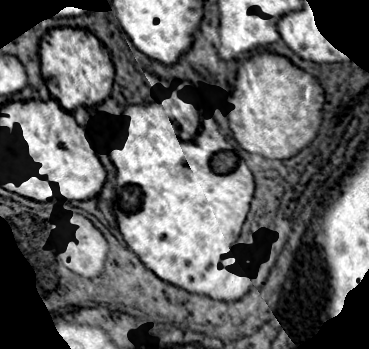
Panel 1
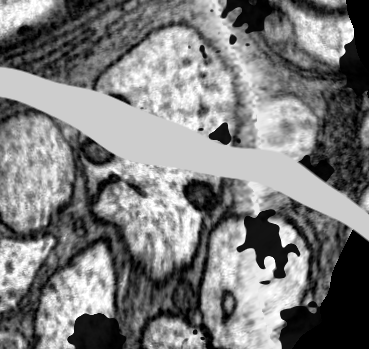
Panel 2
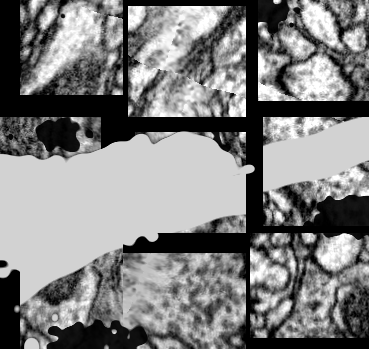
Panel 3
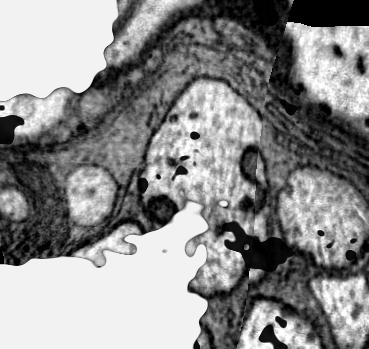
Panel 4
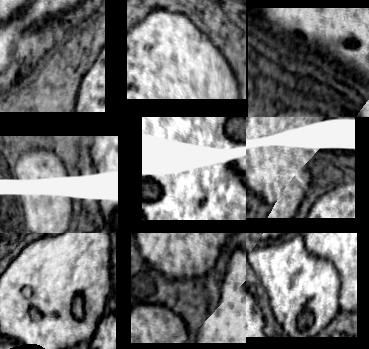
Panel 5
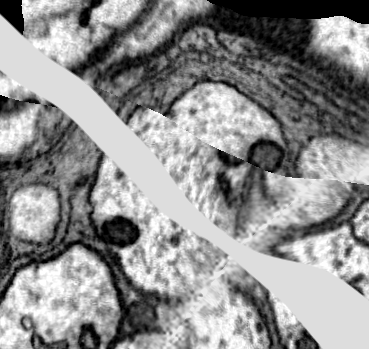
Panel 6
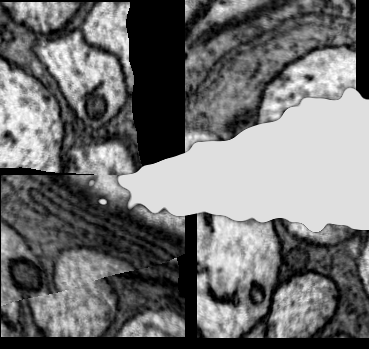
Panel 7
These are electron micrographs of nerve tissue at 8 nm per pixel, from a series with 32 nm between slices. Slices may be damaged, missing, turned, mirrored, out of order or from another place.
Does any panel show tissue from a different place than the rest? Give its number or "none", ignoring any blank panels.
3

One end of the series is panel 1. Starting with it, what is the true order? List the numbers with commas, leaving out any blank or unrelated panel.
1, 2, 4, 5, 6, 7

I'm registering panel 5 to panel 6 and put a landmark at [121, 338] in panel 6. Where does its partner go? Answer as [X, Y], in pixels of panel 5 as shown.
[106, 315]

